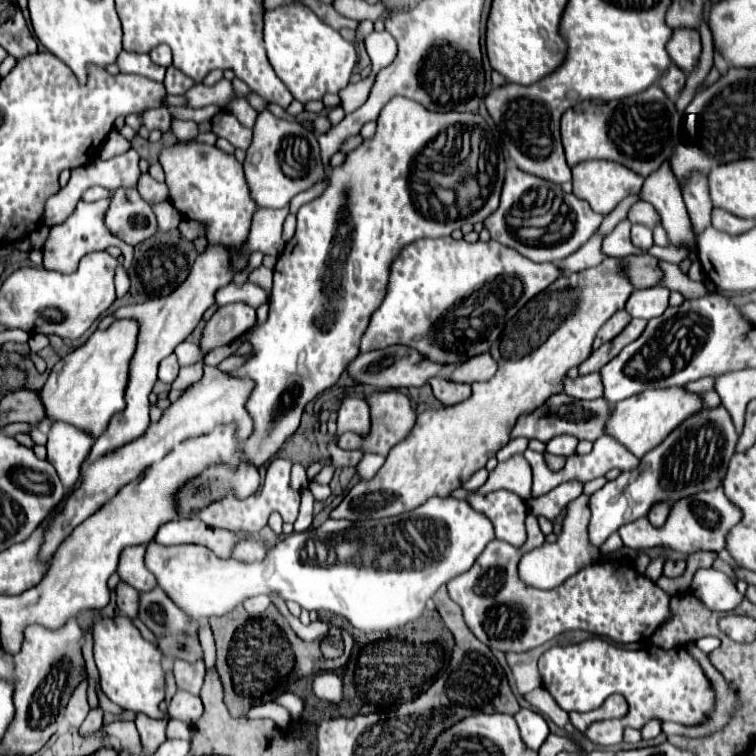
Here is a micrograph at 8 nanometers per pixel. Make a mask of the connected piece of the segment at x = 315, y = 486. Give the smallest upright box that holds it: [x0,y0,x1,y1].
[309,483,332,501]

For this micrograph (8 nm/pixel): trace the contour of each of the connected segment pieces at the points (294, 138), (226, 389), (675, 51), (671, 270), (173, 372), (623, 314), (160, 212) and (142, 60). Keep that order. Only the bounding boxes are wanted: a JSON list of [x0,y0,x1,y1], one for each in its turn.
[[244,114,326,208],[40,366,252,558],[668,28,702,74],[660,262,708,298],[158,354,178,384],[594,310,632,350],[152,202,182,230],[116,50,166,82]]

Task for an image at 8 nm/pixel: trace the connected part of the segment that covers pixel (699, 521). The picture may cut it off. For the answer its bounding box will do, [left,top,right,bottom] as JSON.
[618,488,742,552]

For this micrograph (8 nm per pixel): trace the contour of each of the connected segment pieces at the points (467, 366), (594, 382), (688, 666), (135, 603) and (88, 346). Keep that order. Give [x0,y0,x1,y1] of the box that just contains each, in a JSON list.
[[450,354,498,384],[564,374,602,400],[538,638,714,746],[116,582,140,618],[38,320,138,438]]

